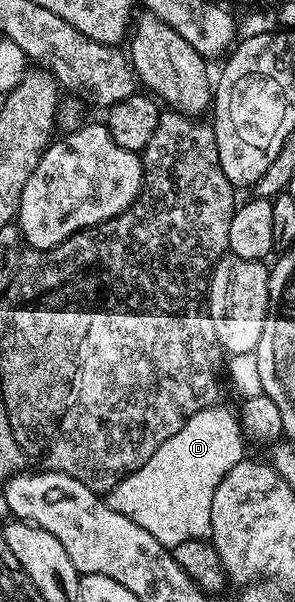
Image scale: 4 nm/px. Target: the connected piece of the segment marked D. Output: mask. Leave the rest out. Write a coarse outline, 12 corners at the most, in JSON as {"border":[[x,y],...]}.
{"border":[[198,411],[106,495],[169,547],[212,532],[246,457],[239,418]]}

